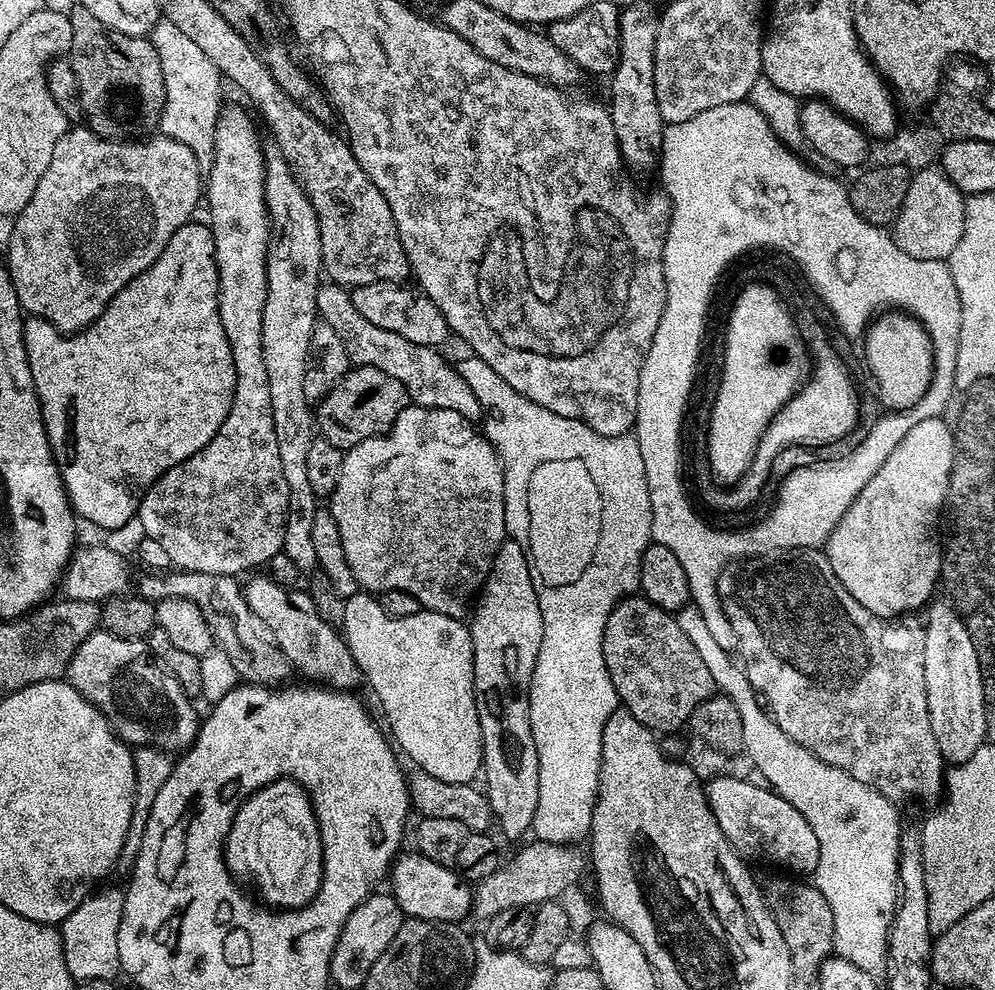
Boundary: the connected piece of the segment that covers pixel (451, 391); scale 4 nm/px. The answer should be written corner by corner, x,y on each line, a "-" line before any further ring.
321,283
316,295
316,311
319,319
330,322
330,327
338,333
338,338
342,338
342,346
346,346
346,354
353,365
365,364
390,374
390,378
398,378
398,382
406,386
412,404
423,408
458,410
458,414
473,422
481,419
480,403
478,398
474,398
474,390
466,386
453,365
451,368
444,361
440,350
410,342
407,338
402,338
402,334
390,334
390,330
382,330
382,326
374,326
374,322
366,322
366,318
362,318
362,314
354,310
349,289
344,285

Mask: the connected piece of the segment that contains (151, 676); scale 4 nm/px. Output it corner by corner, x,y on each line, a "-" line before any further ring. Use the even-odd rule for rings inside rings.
103,630
91,632
70,658
66,680
105,716
113,732
129,746
154,747
167,754
180,754
191,748
196,741
201,717
196,716
196,708
192,705
195,703
169,672
150,659
144,640
118,638

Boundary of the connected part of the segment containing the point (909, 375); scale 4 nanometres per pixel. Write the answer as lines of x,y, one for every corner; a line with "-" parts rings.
899,310
881,312
868,325
863,337
864,360
876,379
876,388
880,391
880,400
885,409
899,410
909,408
926,394
932,381
934,354
932,343
919,320

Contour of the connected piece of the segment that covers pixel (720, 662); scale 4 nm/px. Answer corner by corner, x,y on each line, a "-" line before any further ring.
691,602
683,604
674,615
687,640
694,646
694,650
698,650
698,658
702,658
706,670
710,670
710,678
714,678
717,689
728,696
730,702
734,702
734,706
738,706
738,714
742,718
743,751
748,752
750,764
766,774
772,791
786,798
786,802
790,802
790,806
794,806
794,810
798,810
798,814
806,818
810,830
814,830
814,838
818,838
818,866
814,873
814,883
822,898
830,906
833,926
832,947
835,955
858,966
858,970
863,972
883,973
888,959
888,928
892,925
892,913
896,910
900,879
902,825
896,818
897,805
882,794
878,794
878,790
822,762
817,756
812,756
810,750
791,740
762,707
754,686
750,686
743,667
734,659
733,653
728,648
718,646
702,615
702,610
698,610
696,604

